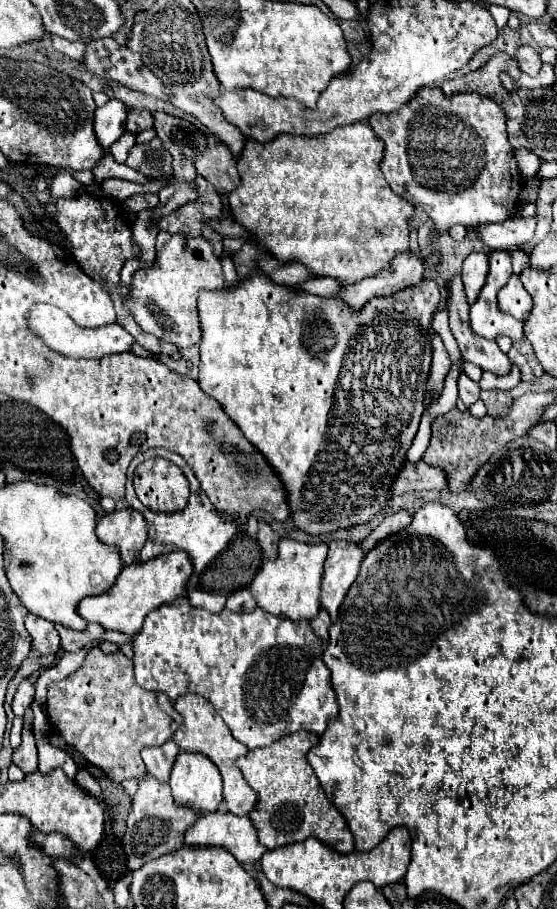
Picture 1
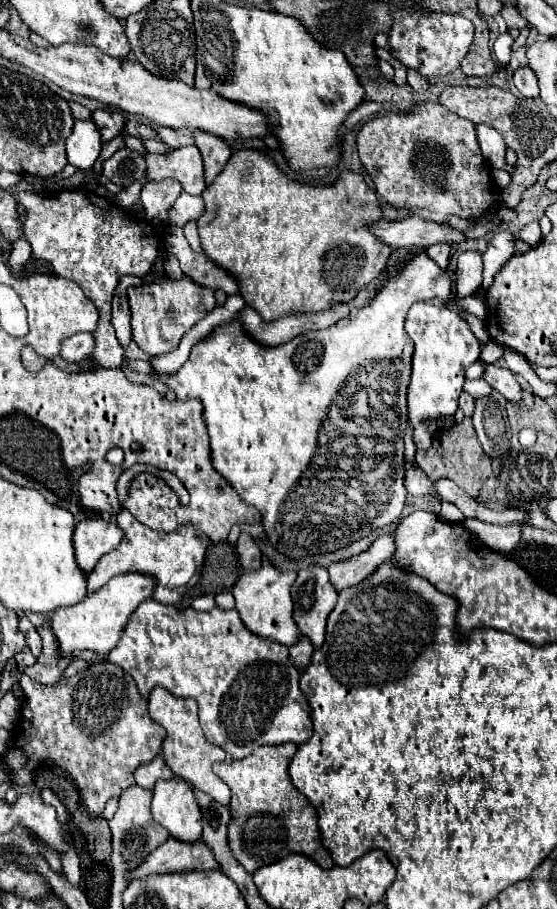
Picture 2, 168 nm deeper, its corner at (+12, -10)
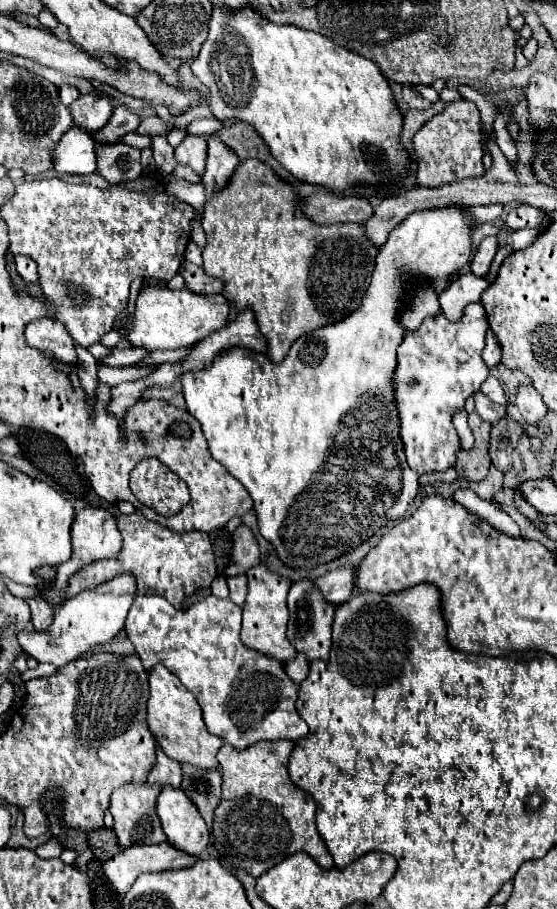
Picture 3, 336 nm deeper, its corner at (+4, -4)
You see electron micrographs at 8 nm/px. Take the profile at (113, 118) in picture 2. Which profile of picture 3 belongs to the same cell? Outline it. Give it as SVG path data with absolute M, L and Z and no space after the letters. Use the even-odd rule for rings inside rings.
M83 94L71 106L71 116L75 126L83 126L83 130L99 130L107 124L113 112L113 104L107 96L95 98L95 94Z

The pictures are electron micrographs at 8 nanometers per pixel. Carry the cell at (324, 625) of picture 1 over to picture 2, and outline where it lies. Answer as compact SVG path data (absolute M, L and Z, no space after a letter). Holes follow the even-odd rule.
M305 636L299 638L297 644L293 644L289 648L289 656L291 656L291 662L299 668L299 670L305 670L311 662L311 654L313 654L313 644L311 640L307 640Z

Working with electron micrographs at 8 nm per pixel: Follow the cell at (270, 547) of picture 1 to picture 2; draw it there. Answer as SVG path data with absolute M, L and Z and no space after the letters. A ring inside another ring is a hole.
M241 532L239 540L237 540L237 554L239 554L239 562L245 570L257 570L261 566L261 550L255 544L255 540L251 538L251 534Z

